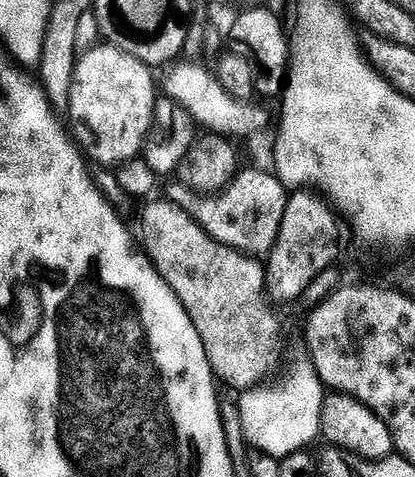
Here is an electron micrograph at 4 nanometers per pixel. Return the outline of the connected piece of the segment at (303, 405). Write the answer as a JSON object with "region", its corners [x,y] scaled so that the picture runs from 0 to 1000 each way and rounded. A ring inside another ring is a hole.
{"region":[[[737,757],[720,761],[687,792],[653,803],[593,816],[576,830],[578,872],[593,925],[653,960],[684,964],[771,916],[788,818],[757,765]]]}

